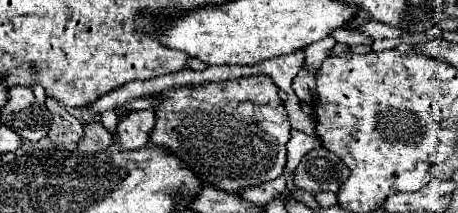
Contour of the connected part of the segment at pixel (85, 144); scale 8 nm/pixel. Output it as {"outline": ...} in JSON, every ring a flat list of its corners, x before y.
{"outline":[[90,123,84,127,84,137,78,141,78,149,88,153,98,153,106,151,112,143,114,143,112,135,100,123]]}

